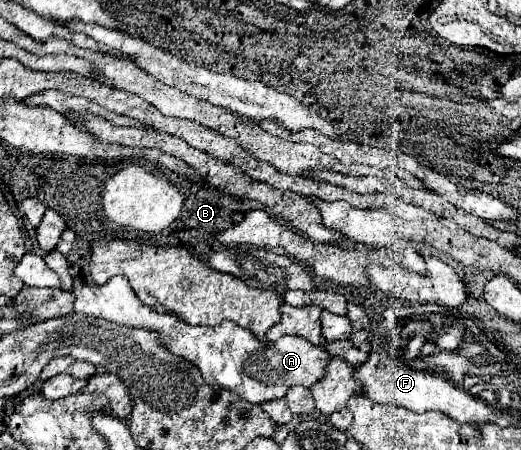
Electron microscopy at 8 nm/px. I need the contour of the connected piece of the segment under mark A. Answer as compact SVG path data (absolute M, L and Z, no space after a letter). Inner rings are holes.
M113 276L113 280L105 284L87 284L83 280L75 280L71 288L75 296L75 312L111 320L129 328L147 328L157 334L161 344L191 362L199 368L203 380L209 386L227 388L237 392L243 400L251 404L261 404L267 400L283 398L289 386L301 384L311 386L325 374L325 364L331 358L323 346L313 346L301 336L283 336L277 342L263 344L249 330L233 324L221 322L219 326L191 326L177 316L167 312L157 312L155 308L143 304L137 294L129 288L125 276Z

